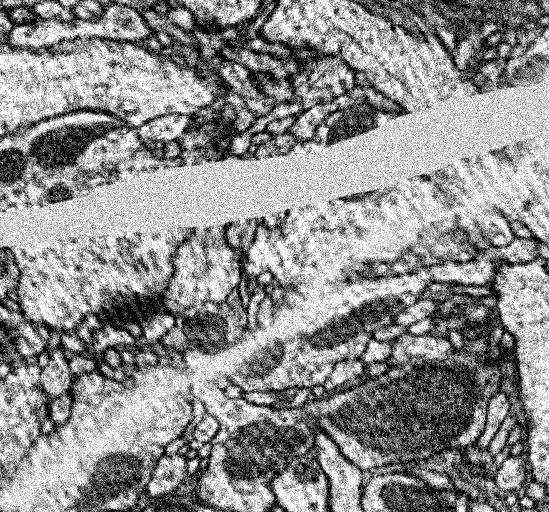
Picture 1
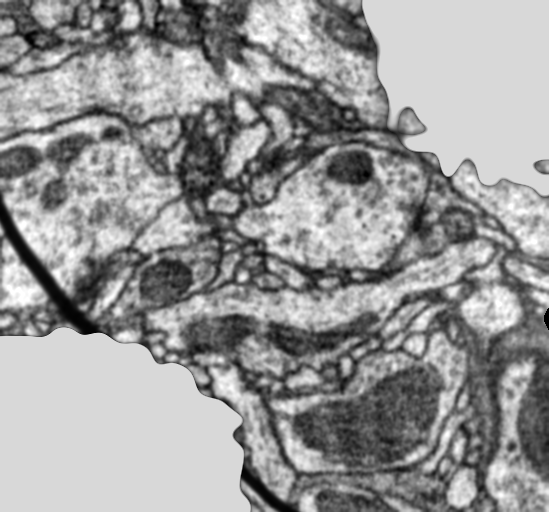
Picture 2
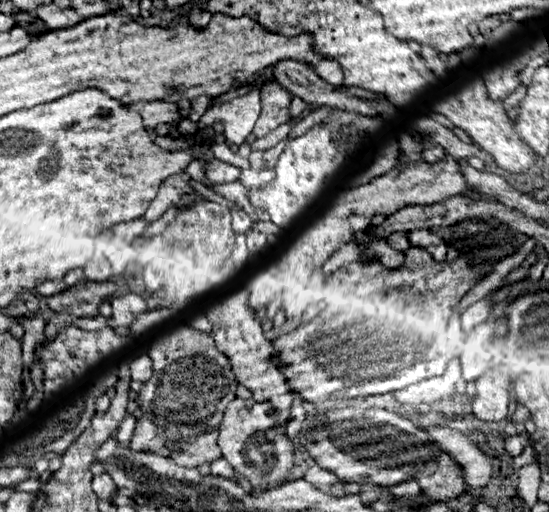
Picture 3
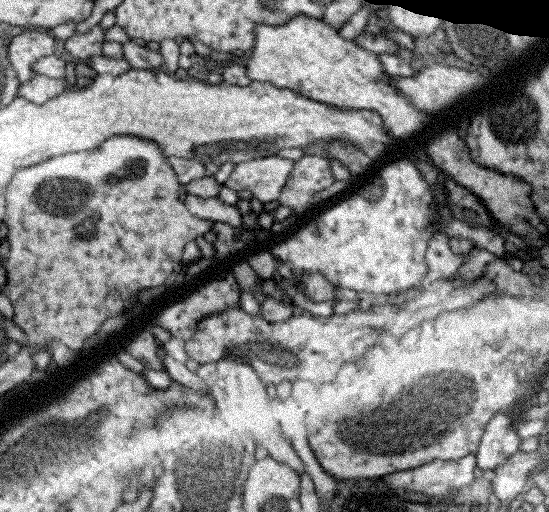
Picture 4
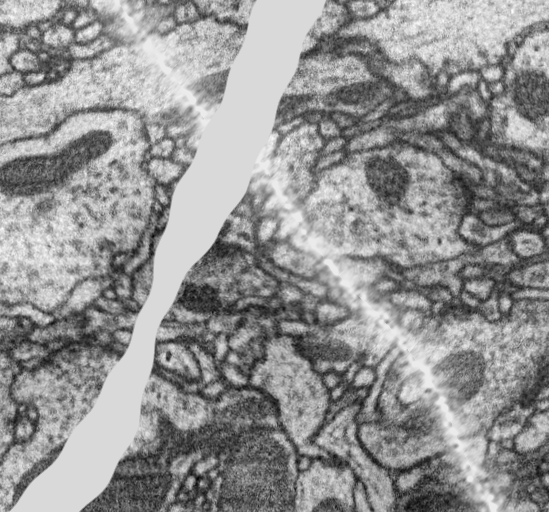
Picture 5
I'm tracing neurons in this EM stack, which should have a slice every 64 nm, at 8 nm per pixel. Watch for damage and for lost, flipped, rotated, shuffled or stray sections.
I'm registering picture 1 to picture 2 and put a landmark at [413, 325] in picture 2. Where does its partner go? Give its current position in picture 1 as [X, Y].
[447, 313]

